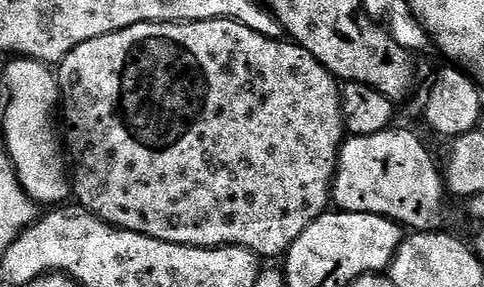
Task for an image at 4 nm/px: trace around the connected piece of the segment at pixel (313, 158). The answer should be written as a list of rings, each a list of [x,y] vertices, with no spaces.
[[[186,20],[183,24],[136,24],[127,26],[118,32],[103,34],[99,38],[91,38],[91,42],[83,42],[63,58],[55,72],[57,86],[59,89],[59,112],[65,115],[63,120],[63,144],[67,149],[68,159],[71,161],[71,192],[76,203],[82,208],[86,208],[90,216],[96,216],[99,220],[104,220],[107,224],[112,224],[115,228],[120,228],[127,232],[138,232],[147,234],[151,238],[159,238],[163,242],[172,244],[186,244],[192,248],[226,248],[227,246],[239,246],[251,250],[259,258],[265,256],[284,257],[289,247],[330,207],[333,194],[333,176],[337,173],[337,156],[341,152],[341,146],[347,136],[345,119],[341,113],[341,89],[337,77],[332,76],[325,67],[320,64],[306,48],[301,48],[297,44],[285,38],[274,38],[264,36],[247,26],[243,26],[238,20]]]

